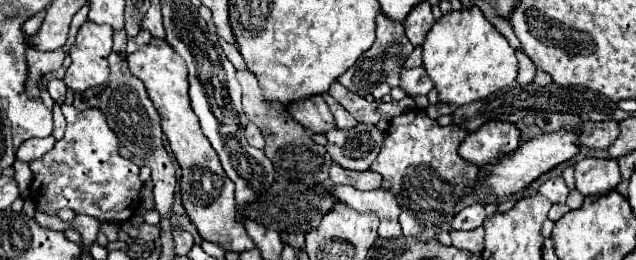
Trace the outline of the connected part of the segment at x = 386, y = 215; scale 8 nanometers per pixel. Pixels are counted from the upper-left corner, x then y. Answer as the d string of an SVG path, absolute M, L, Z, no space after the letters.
M331 186L331 194L339 200L345 200L351 208L359 210L373 210L377 212L381 226L379 226L379 238L399 238L401 226L399 226L399 204L395 196L389 190L373 190L373 192L359 192L353 186Z

